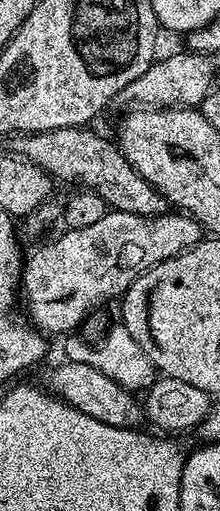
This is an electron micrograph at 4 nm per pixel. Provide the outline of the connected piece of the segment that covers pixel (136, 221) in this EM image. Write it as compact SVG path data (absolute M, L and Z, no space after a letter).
M109 209L108 213L98 220L98 224L90 224L90 228L77 230L65 229L61 238L44 246L32 259L22 266L22 302L28 305L31 325L45 335L64 334L76 325L83 323L93 313L95 306L103 304L107 298L119 299L128 285L138 276L142 276L150 268L194 248L202 240L200 223L189 218L183 212L169 212L154 216L138 216L130 212Z

